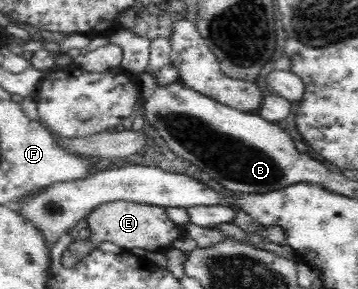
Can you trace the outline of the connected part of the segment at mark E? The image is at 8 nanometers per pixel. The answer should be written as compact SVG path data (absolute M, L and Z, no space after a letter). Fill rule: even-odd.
M115 201L97 206L86 219L92 233L89 241L95 245L107 241L129 250L141 247L147 251L167 252L172 247L170 243L186 237L183 228L167 216L163 206Z

